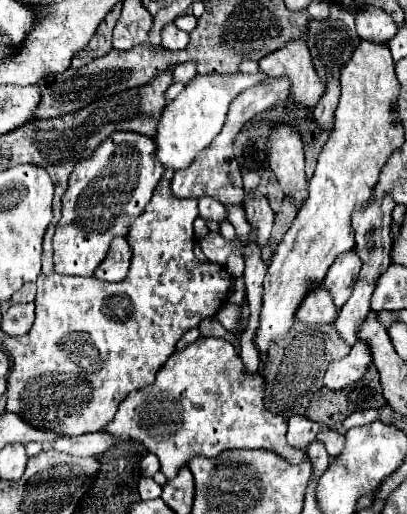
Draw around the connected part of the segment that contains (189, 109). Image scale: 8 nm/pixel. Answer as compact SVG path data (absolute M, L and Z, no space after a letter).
M235 73L235 75L195 75L185 89L179 93L179 97L171 103L165 105L157 133L153 137L155 141L155 161L159 161L165 169L185 169L199 151L203 151L215 135L219 135L219 129L225 123L229 103L247 87L253 87L255 83L263 83L265 75L245 75L245 73Z

